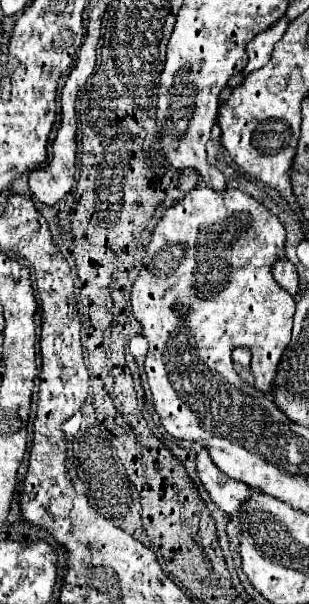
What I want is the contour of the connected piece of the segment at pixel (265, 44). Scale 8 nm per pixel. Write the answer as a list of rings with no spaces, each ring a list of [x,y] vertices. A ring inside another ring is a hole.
[[[283,17],[281,23],[273,25],[273,29],[265,31],[265,33],[259,33],[249,45],[247,45],[247,55],[249,55],[249,63],[245,67],[245,75],[263,67],[265,61],[269,61],[271,57],[271,51],[273,51],[273,45],[281,39],[281,35],[285,33],[289,25],[289,17]]]

